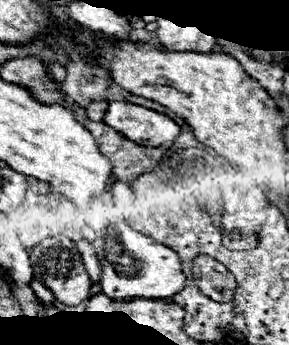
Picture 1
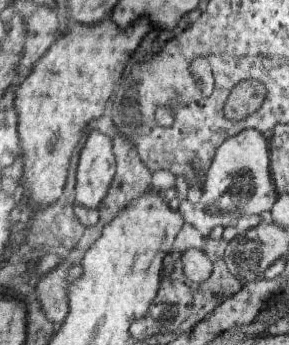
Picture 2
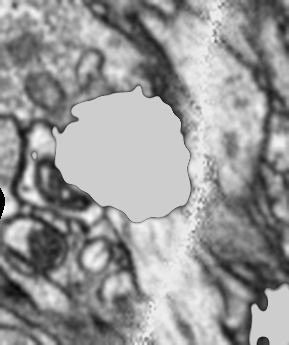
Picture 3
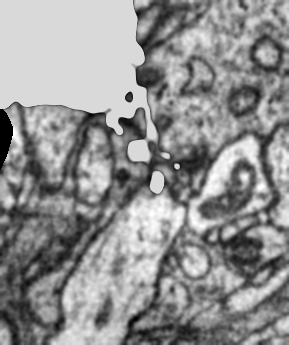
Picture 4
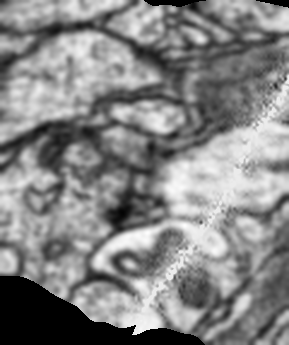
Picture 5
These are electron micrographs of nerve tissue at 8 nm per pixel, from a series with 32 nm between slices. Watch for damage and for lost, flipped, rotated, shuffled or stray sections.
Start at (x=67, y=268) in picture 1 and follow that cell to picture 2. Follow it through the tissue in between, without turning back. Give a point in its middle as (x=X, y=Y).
(x=249, y=258)

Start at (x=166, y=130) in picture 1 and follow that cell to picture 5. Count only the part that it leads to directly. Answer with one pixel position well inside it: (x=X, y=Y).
(x=153, y=115)

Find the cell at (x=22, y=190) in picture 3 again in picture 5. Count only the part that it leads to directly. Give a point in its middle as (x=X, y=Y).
(x=163, y=246)

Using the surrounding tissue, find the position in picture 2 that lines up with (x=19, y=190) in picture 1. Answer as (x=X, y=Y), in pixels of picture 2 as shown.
(x=174, y=285)

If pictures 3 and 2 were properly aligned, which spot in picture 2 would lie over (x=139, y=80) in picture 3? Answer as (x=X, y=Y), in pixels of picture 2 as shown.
(x=151, y=87)

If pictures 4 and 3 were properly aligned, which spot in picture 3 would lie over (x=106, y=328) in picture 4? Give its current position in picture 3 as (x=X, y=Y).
(x=179, y=335)

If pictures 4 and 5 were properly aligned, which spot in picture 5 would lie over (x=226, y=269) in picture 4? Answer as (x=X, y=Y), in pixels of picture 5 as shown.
(x=217, y=278)

